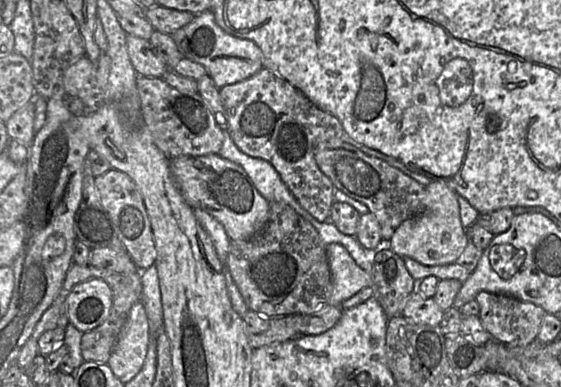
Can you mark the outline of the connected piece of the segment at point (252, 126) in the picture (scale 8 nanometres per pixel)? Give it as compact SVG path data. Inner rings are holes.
M262 68L251 77L219 89L227 115L227 132L244 154L269 162L299 205L319 222L329 221L330 209L335 202L335 187L319 169L314 151L317 144L335 137L348 137L337 118L317 107L298 88L275 72Z

